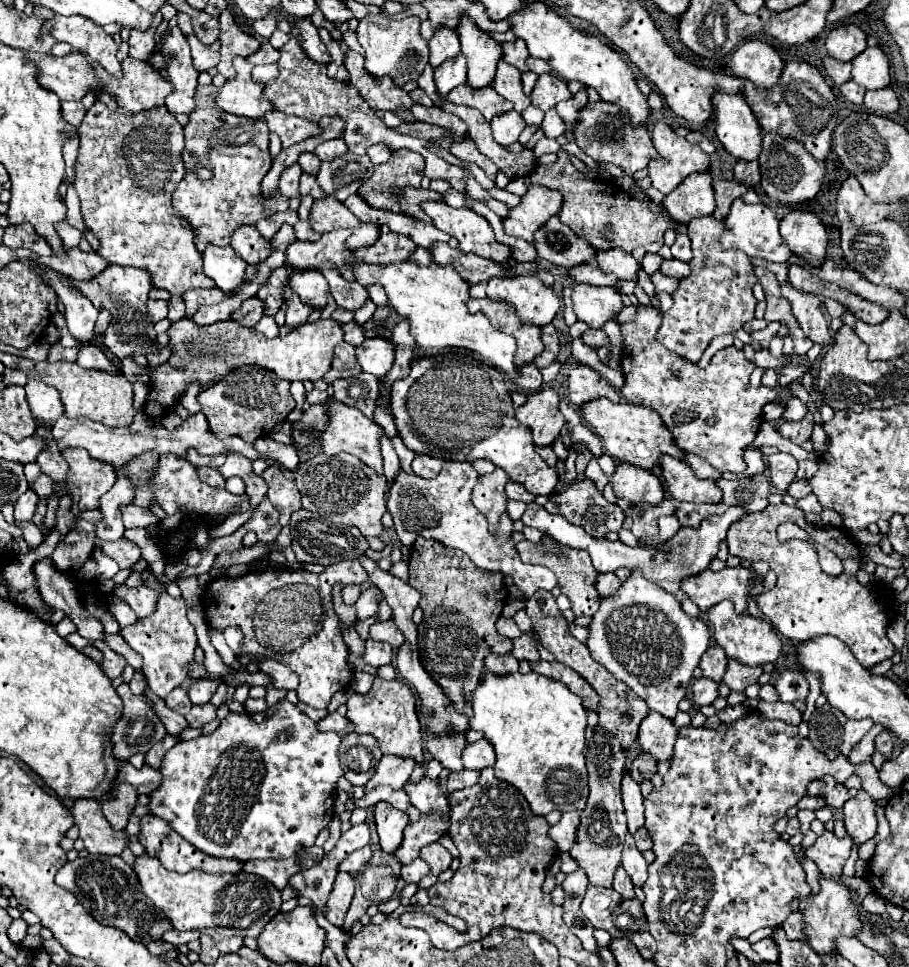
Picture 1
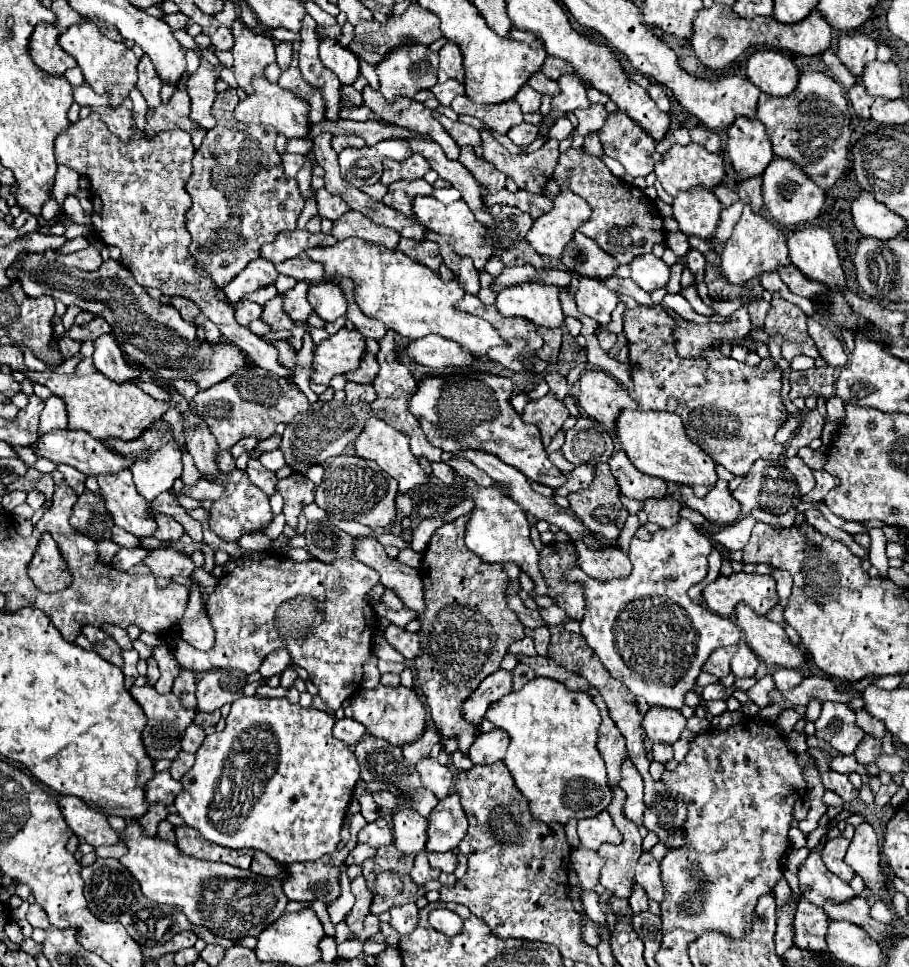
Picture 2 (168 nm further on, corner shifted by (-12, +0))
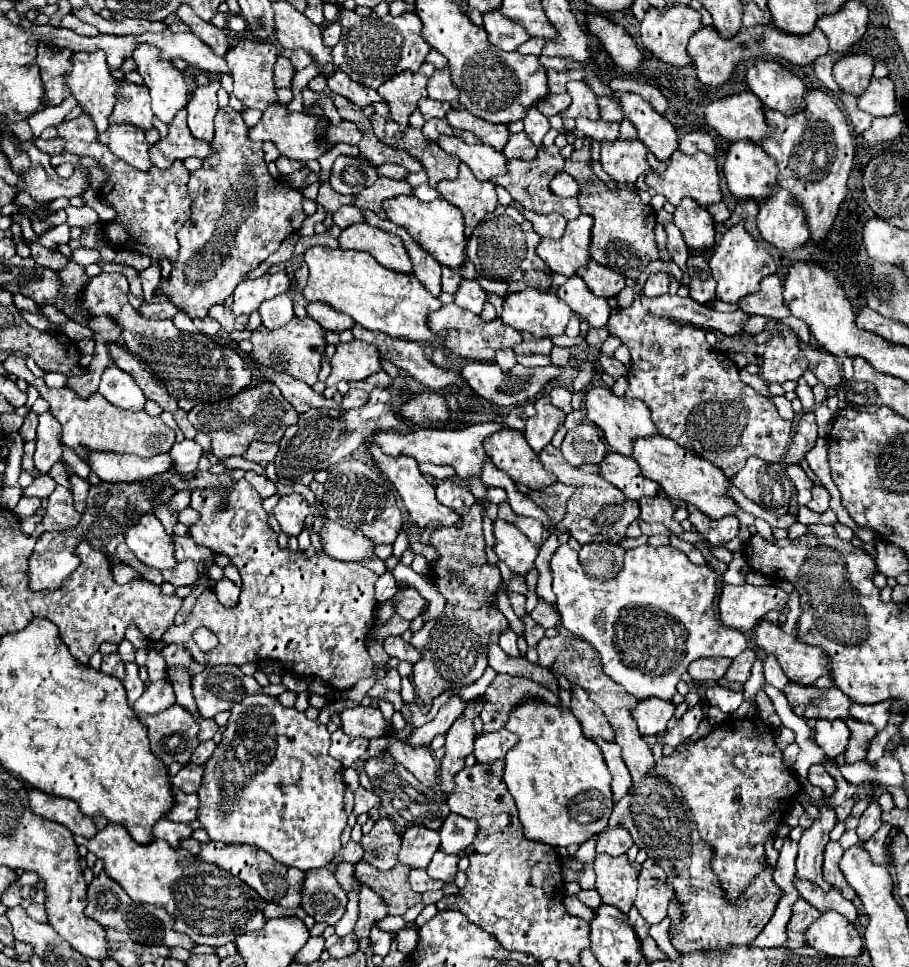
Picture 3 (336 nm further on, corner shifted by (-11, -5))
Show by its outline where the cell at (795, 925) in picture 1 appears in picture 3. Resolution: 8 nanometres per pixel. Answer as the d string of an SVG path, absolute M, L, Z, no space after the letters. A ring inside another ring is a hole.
M799 898L793 904L793 914L791 914L791 920L787 924L787 942L785 942L785 948L793 950L793 948L799 948L799 946L805 946L805 930L819 916L821 916L821 912L815 906L811 906L809 902Z

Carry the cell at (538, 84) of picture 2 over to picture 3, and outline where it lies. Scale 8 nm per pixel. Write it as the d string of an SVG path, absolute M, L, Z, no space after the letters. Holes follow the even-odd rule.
M551 94L551 96L547 96L543 102L539 102L537 108L541 110L543 116L551 118L551 116L559 114L561 110L567 110L567 108L569 108L569 102L571 102L569 94L559 94L559 96L553 96L553 94Z

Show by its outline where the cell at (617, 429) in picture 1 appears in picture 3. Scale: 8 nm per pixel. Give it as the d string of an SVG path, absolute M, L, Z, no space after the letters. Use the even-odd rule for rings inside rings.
M653 436L645 440L641 438L641 440L635 440L633 446L635 446L633 458L641 466L641 472L645 474L645 478L651 478L653 482L657 482L665 490L665 494L677 496L673 500L683 500L697 506L711 520L721 520L739 510L739 504L729 496L731 480L725 478L725 474L719 468L715 468L711 462L681 448L677 442L665 436Z

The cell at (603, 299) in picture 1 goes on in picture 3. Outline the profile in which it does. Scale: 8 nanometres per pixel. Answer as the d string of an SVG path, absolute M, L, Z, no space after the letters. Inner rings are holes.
M571 276L563 286L557 288L557 298L569 304L569 308L589 322L593 328L603 328L609 320L611 308L605 298L597 298L579 276Z

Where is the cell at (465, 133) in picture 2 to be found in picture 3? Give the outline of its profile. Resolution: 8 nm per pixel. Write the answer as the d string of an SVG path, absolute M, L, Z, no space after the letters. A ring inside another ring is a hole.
M441 136L439 146L447 154L453 154L463 164L467 164L471 168L473 176L479 178L481 182L491 180L493 176L505 174L505 170L507 170L507 158L501 152L495 152L491 146L483 146L483 144L467 146L457 136Z

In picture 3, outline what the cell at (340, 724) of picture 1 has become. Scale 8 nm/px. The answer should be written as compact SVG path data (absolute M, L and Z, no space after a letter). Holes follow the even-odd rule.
M341 728L337 732L331 734L331 748L329 748L329 754L333 758L337 758L345 768L353 766L353 762L357 762L365 750L369 746L369 740L365 738L351 738L347 736Z

